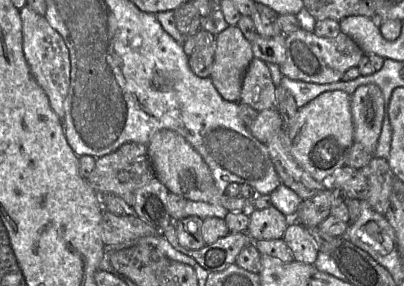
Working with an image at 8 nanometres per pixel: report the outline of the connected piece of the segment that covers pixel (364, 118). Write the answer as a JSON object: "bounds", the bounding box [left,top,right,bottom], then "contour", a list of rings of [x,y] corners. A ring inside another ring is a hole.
{"bounds":[351,83,384,155],"contour":[[[373,83],[361,85],[351,95],[351,114],[354,128],[354,142],[358,142],[373,155],[382,129],[384,98],[381,89]]]}

